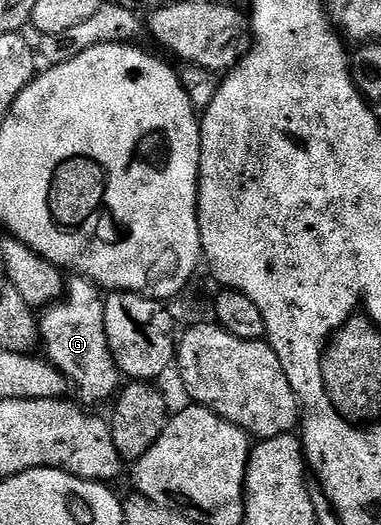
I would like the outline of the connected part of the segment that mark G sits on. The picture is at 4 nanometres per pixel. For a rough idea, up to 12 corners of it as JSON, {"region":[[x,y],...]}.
{"region":[[75,275],[39,317],[46,360],[87,407],[121,385],[99,286]]}

